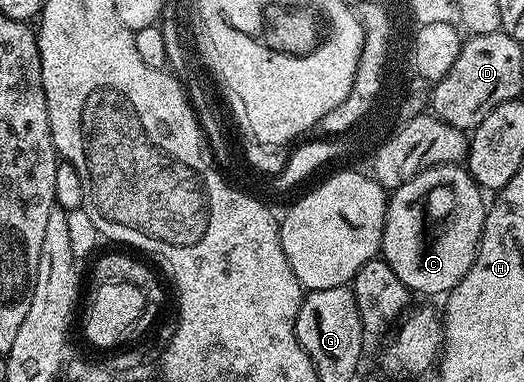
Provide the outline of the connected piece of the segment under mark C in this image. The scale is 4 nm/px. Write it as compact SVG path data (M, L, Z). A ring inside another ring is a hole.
M461 164L437 165L420 171L420 175L408 179L408 183L404 183L389 194L380 250L381 260L386 261L388 267L396 271L400 283L404 283L415 294L449 293L456 287L456 283L460 283L460 279L464 279L464 275L468 275L468 267L472 267L476 259L488 208L487 202L482 202L482 197L483 190L474 182L469 168Z

